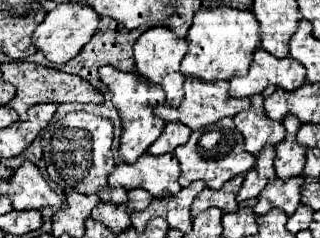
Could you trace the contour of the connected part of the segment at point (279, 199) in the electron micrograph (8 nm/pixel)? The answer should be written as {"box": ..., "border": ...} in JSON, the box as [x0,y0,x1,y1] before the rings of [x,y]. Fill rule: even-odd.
{"box":[254,178,304,216],"border":[[[278,178],[274,182],[270,182],[258,196],[258,204],[254,206],[254,212],[258,216],[266,214],[272,208],[280,208],[286,212],[286,216],[292,216],[296,212],[296,208],[300,206],[300,188],[302,188],[304,180],[298,178],[290,178],[288,182],[280,182]]]}

